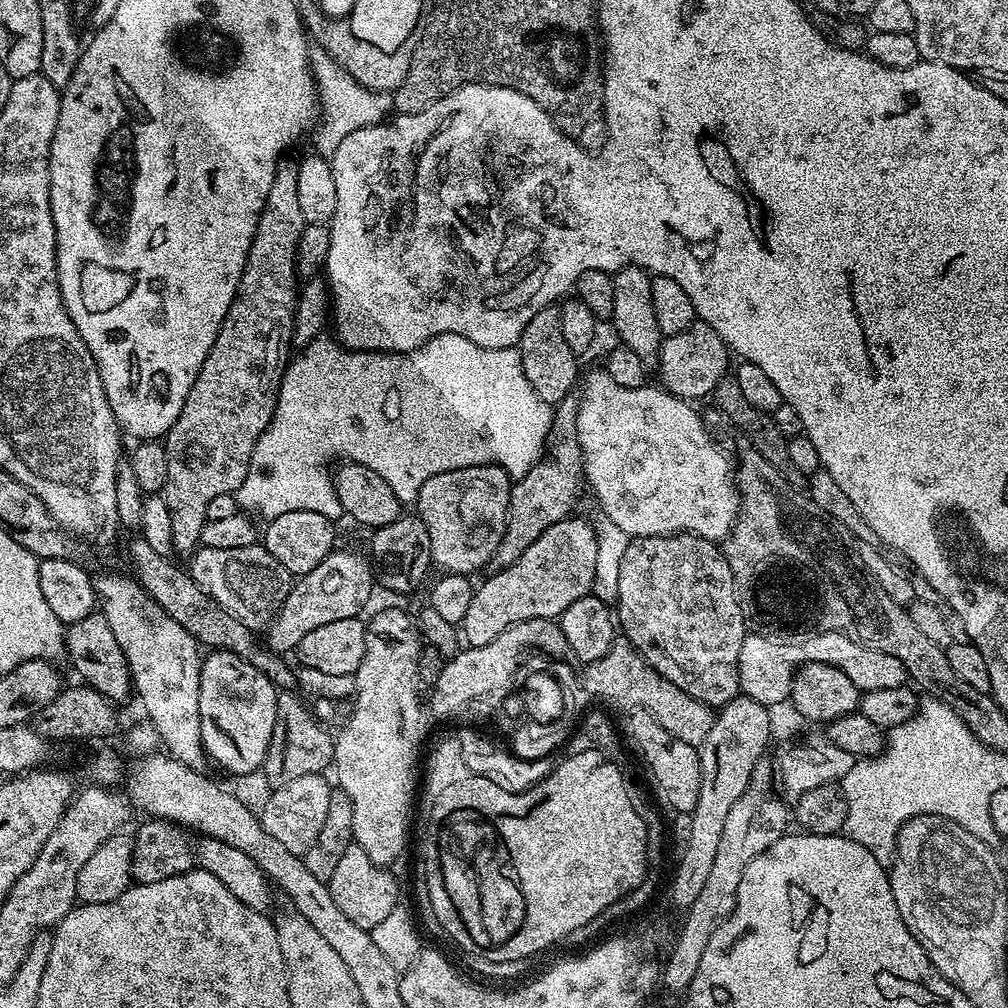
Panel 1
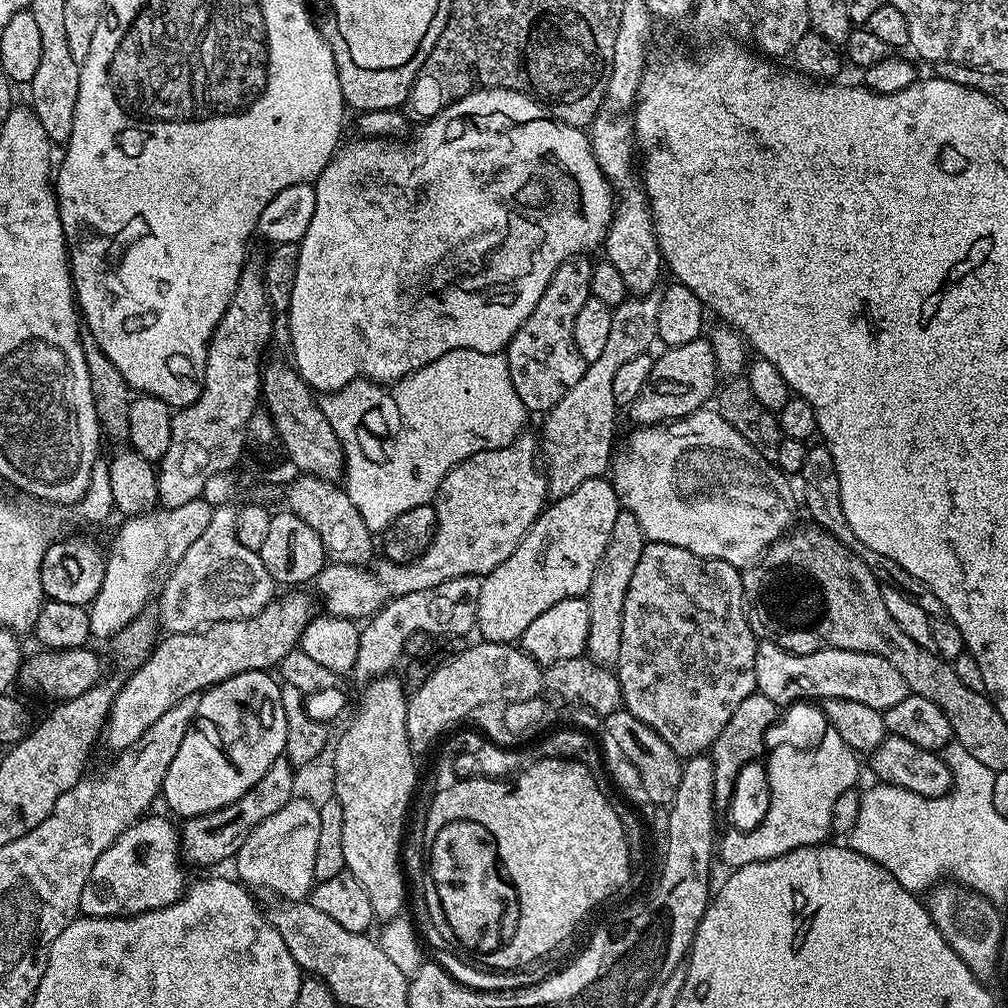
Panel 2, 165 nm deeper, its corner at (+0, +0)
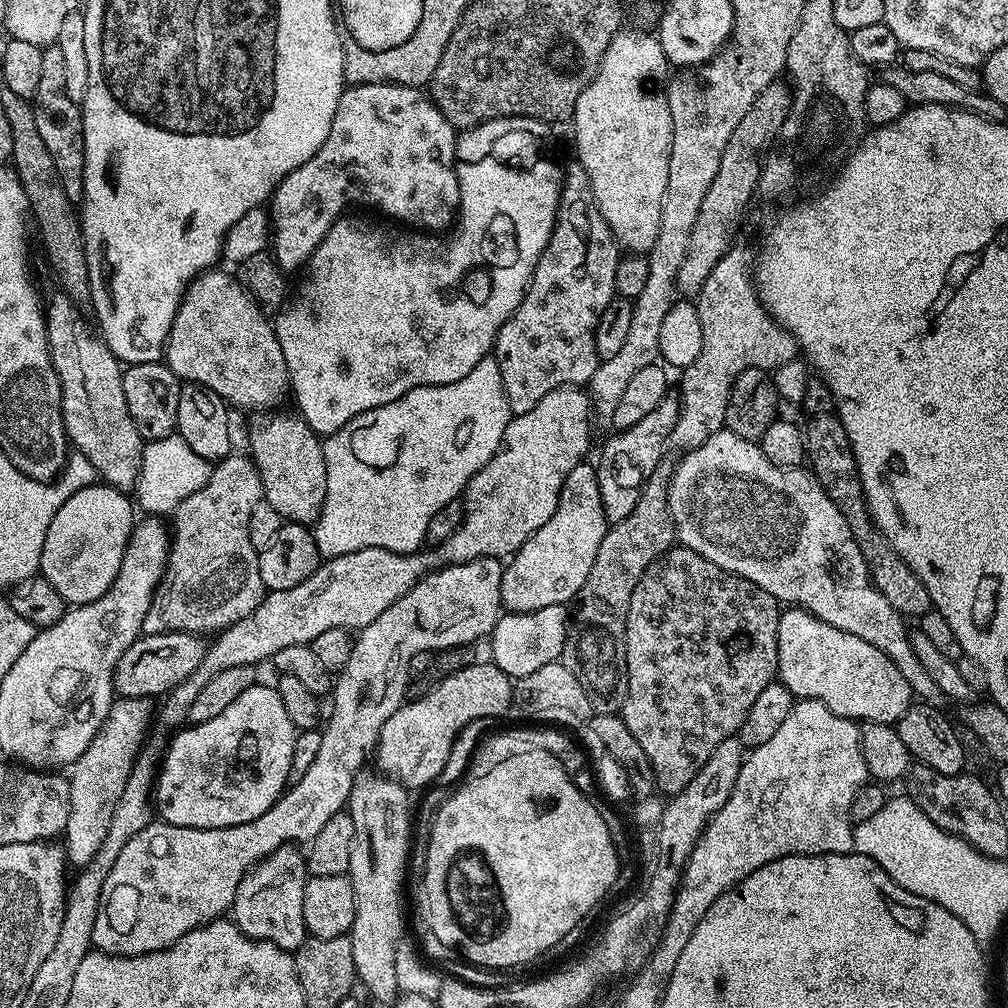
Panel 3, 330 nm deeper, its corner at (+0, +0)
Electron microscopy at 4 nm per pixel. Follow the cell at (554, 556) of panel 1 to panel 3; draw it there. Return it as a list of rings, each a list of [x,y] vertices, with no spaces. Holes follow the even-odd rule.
[[[591,463],[574,466],[566,474],[562,494],[550,522],[542,526],[504,564],[500,603],[508,612],[533,612],[542,606],[567,605],[582,590],[598,546],[610,525],[602,510],[602,494],[598,494],[598,474]]]

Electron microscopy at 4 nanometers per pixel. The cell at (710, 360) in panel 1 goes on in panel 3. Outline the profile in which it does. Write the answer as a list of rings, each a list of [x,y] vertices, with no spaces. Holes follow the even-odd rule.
[[[669,394],[658,402],[658,406],[642,422],[634,426],[619,429],[604,444],[600,452],[600,461],[594,467],[598,474],[598,494],[602,494],[602,510],[609,525],[622,522],[630,515],[630,510],[638,506],[638,498],[654,470],[666,456],[666,445],[674,430],[674,422],[680,417],[680,402],[675,395]]]

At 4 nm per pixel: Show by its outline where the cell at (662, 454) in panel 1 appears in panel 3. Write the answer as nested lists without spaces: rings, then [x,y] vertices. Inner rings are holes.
[[[727,430],[714,433],[702,446],[683,453],[679,460],[668,484],[668,505],[672,521],[676,523],[677,541],[683,547],[702,554],[702,558],[722,570],[754,582],[754,586],[766,590],[766,594],[779,600],[781,605],[804,608],[822,622],[846,634],[854,634],[854,638],[862,638],[862,642],[870,642],[870,646],[878,646],[878,650],[902,670],[902,678],[910,682],[912,695],[919,703],[938,709],[945,707],[942,690],[938,690],[934,678],[926,674],[922,662],[918,662],[918,654],[914,654],[914,646],[910,646],[910,628],[904,625],[907,624],[905,617],[896,612],[874,586],[866,558],[862,558],[862,550],[858,550],[858,542],[854,542],[846,518],[838,514],[838,506],[830,502],[811,471],[803,467],[774,466],[770,458],[762,454],[759,443],[738,438],[738,434]]]

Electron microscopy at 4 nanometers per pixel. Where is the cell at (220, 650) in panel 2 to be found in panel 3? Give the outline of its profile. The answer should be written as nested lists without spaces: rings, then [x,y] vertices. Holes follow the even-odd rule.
[[[143,696],[117,699],[108,711],[106,722],[102,722],[94,742],[90,742],[87,750],[70,766],[70,814],[62,833],[62,847],[69,865],[85,866],[98,854],[98,848],[110,830],[118,798],[122,790],[126,790],[126,778],[130,778],[136,756],[149,735],[148,723],[154,720],[152,704],[151,699]]]

